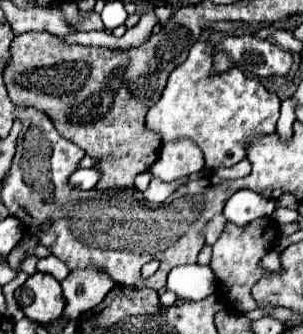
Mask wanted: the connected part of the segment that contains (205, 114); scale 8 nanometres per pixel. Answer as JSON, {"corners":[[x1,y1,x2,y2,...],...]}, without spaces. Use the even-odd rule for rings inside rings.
{"corners":[[196,42,186,62,182,62,178,68,170,72,168,86,164,88,160,102,148,110,146,124,148,124,148,130,162,134,162,142,168,142,180,136,188,136,196,140,196,144,204,152,206,168,220,168,220,166,230,168,246,158,246,148,254,138,274,132,278,116,280,116,280,98,276,94,268,92,260,84,260,80,246,78,246,74,236,66,224,72,216,72,214,70,214,48,208,46,206,42]]}

